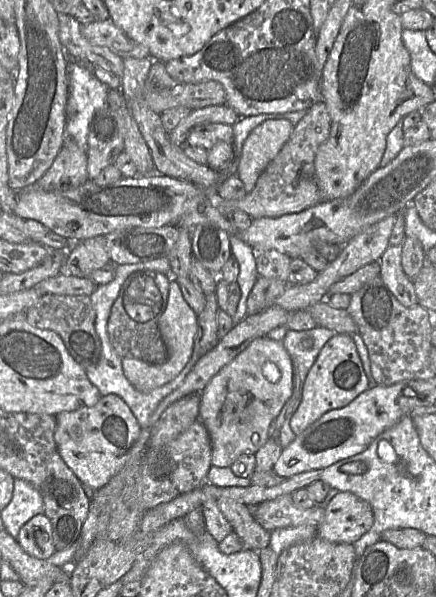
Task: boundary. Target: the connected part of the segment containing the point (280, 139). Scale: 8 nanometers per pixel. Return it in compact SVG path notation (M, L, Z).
M268 119L249 134L237 168L247 193L252 192L261 174L289 140L293 128L289 120Z

